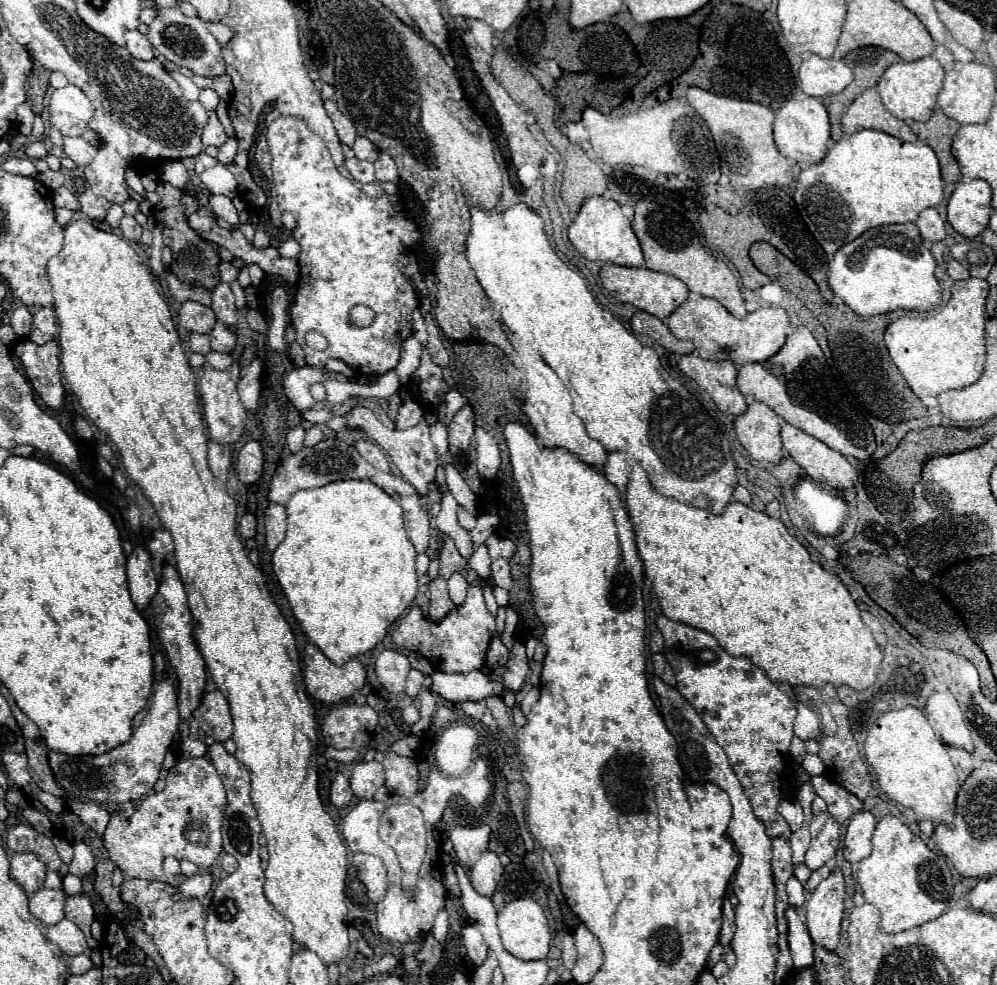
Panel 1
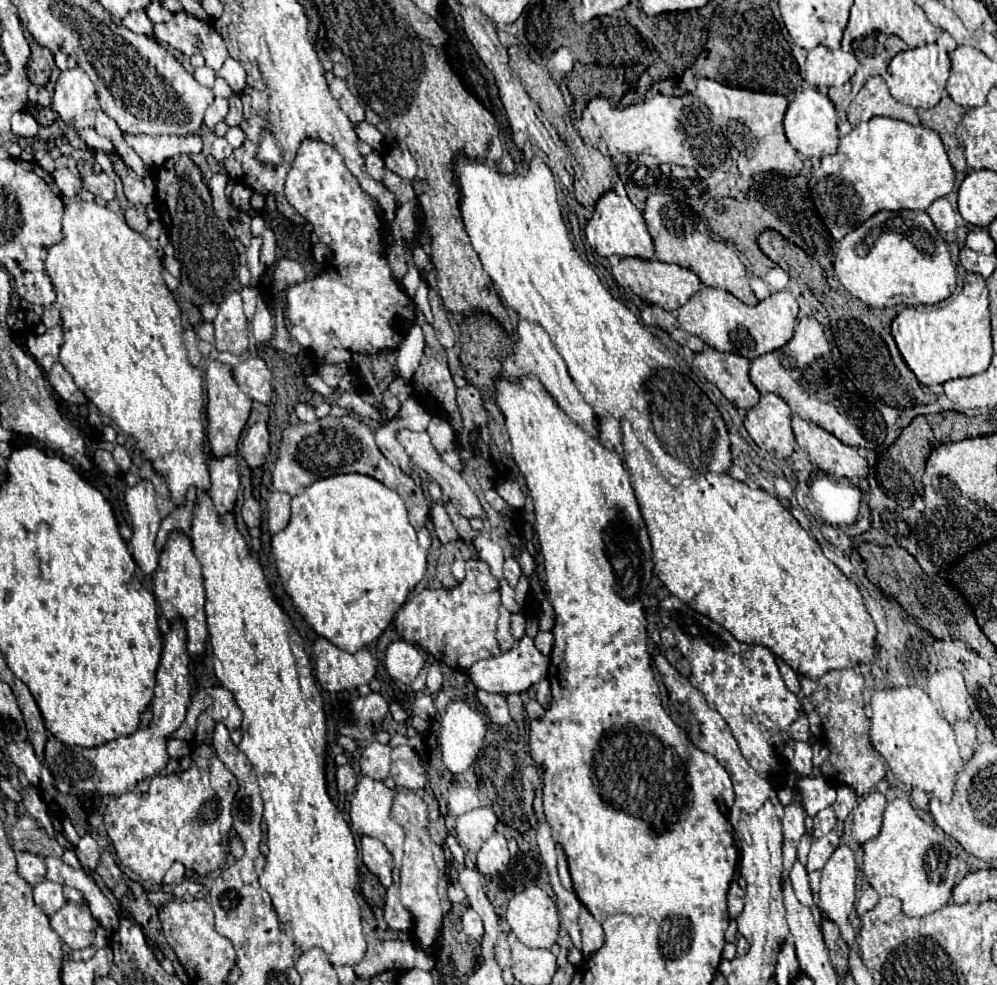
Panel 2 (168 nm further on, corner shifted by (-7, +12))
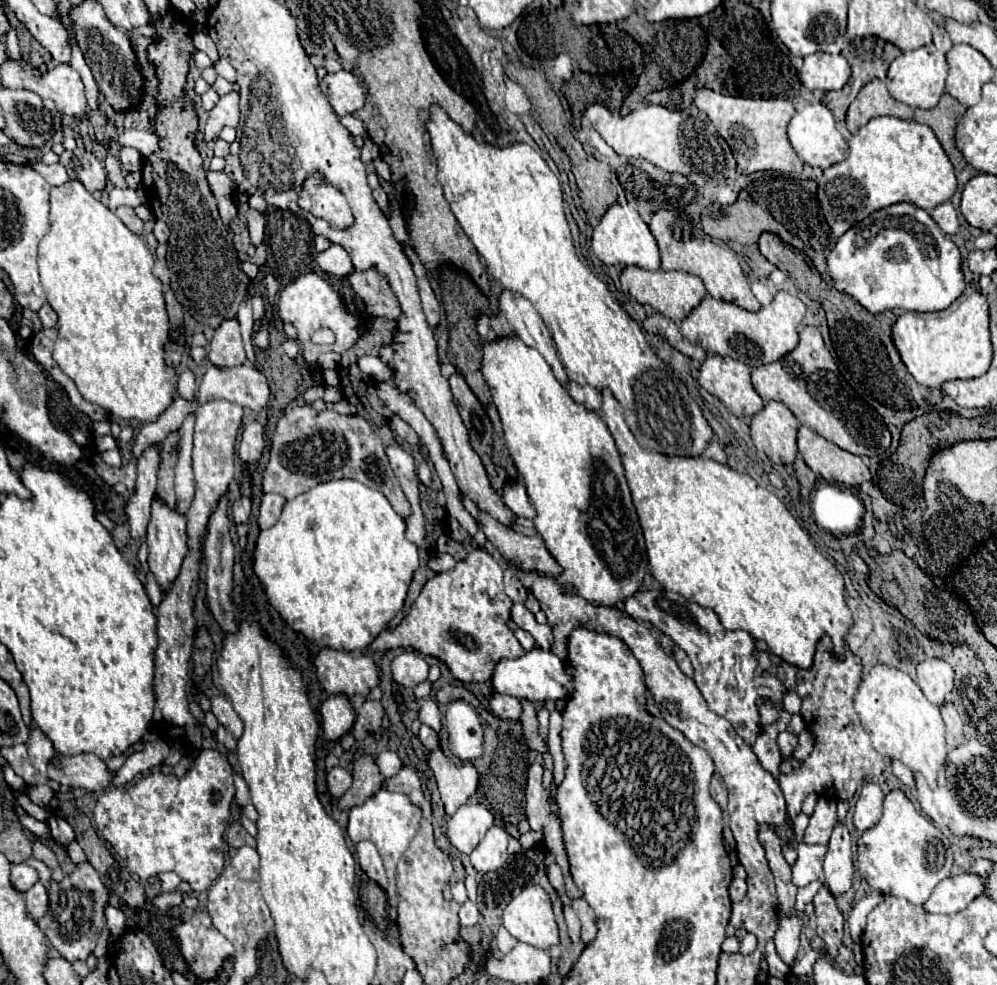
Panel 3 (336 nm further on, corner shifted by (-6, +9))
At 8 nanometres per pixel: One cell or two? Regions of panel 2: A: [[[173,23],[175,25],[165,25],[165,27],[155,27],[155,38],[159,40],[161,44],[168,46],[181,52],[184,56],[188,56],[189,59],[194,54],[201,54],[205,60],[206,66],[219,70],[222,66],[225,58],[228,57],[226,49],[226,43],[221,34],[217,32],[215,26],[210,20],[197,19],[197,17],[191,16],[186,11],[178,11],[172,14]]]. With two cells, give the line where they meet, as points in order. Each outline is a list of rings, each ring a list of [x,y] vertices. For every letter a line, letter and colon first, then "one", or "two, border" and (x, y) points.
A: one

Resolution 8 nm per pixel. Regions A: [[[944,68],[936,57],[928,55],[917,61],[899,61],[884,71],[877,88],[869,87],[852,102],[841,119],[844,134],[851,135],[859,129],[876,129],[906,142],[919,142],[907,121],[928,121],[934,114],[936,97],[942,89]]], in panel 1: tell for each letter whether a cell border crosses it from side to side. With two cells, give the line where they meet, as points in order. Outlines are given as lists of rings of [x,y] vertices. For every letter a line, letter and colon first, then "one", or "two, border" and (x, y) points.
A: two, border (877, 88), (876, 90), (885, 108), (906, 122)

